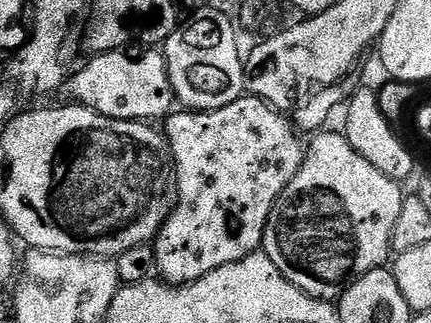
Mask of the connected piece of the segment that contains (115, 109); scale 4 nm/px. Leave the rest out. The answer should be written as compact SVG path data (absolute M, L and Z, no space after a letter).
M150 47L145 51L147 53L139 57L133 57L130 51L120 49L91 56L90 62L71 81L69 78L69 100L117 121L154 123L157 117L165 118L176 105L173 87L170 86L169 69L157 48Z

